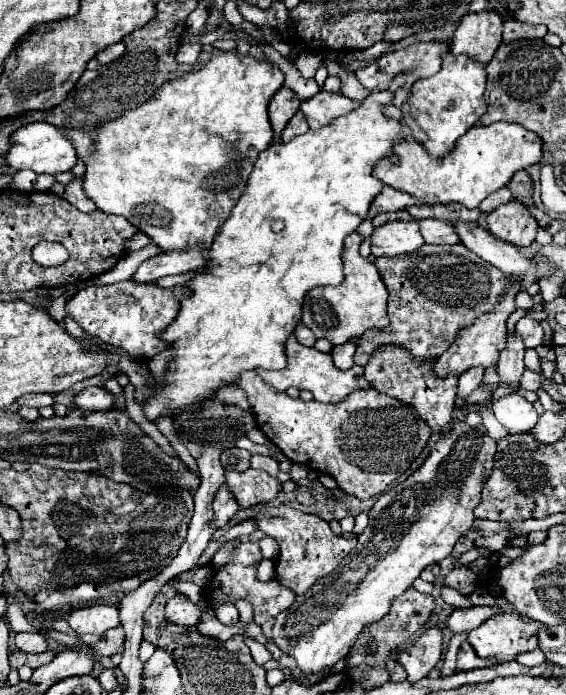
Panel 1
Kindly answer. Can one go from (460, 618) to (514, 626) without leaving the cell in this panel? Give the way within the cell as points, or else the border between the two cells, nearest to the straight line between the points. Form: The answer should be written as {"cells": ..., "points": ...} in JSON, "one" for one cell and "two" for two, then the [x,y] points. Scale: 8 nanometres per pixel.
{"cells":"two","points":[[469,633],[473,632],[473,629],[476,629],[481,623],[484,623],[489,617],[497,613]]}

